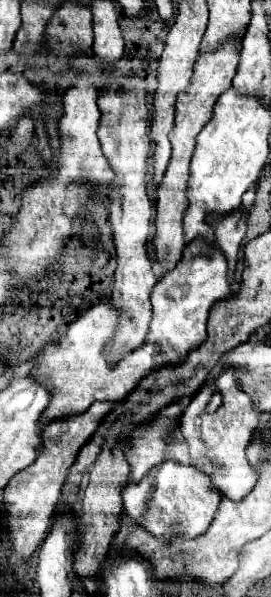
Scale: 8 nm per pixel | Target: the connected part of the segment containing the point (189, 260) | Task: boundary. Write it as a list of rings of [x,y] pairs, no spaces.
[[[195,240],[185,250],[177,266],[167,272],[153,288],[151,304],[153,304],[153,320],[149,326],[147,338],[161,346],[159,362],[161,364],[177,364],[185,360],[185,356],[197,348],[207,336],[205,326],[209,318],[209,310],[213,304],[221,300],[229,300],[233,296],[233,284],[227,276],[225,256],[217,250],[211,250],[205,242]]]

